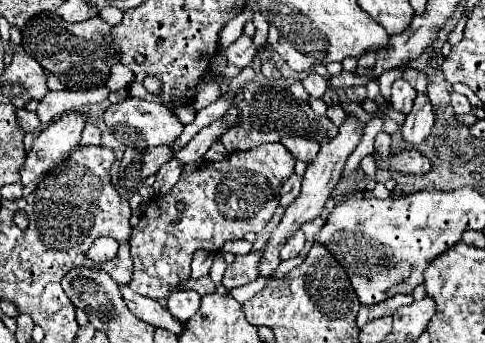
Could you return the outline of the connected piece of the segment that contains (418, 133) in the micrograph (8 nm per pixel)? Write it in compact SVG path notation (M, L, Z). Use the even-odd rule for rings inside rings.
M418 94L418 98L414 100L414 108L406 116L406 122L402 126L402 138L406 144L418 146L430 136L432 126L434 126L432 106L424 94Z

